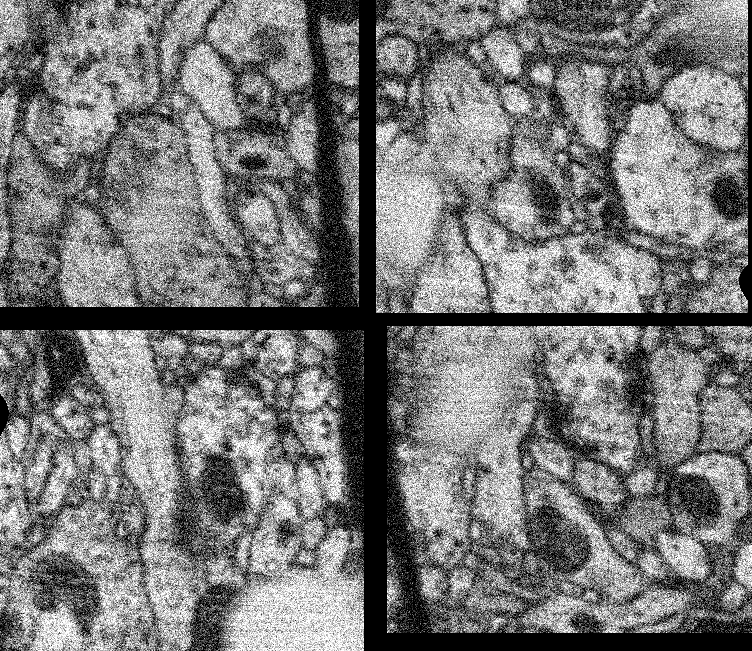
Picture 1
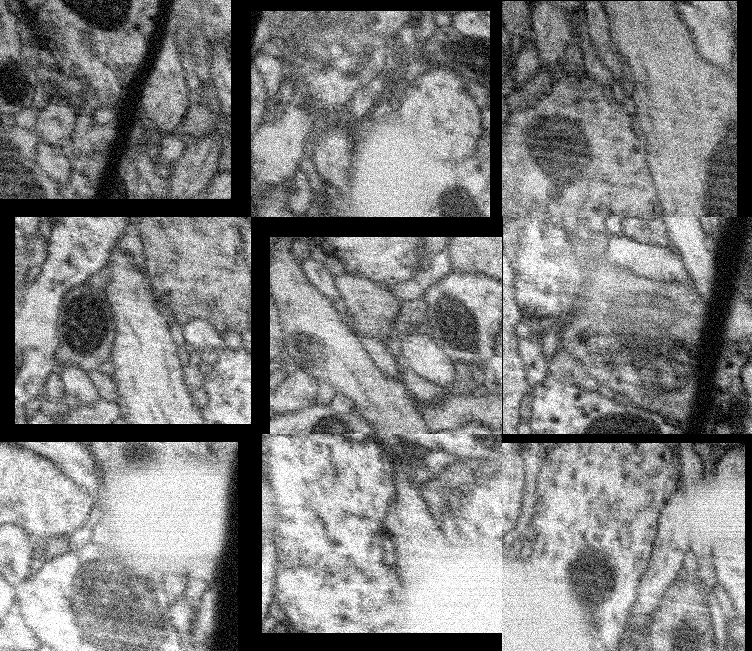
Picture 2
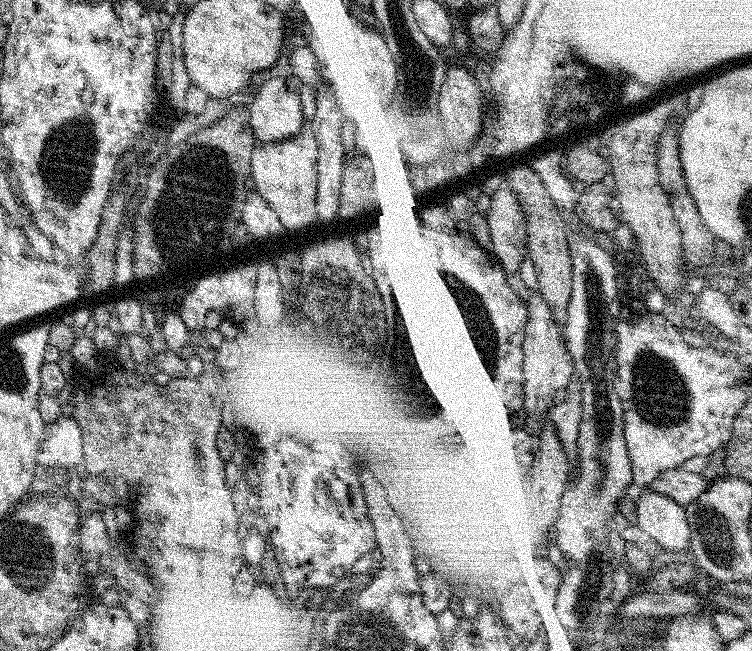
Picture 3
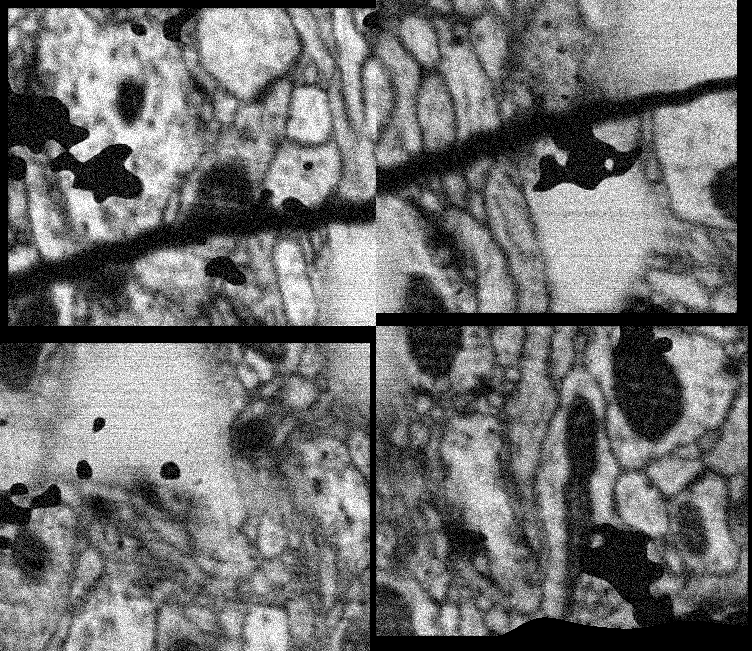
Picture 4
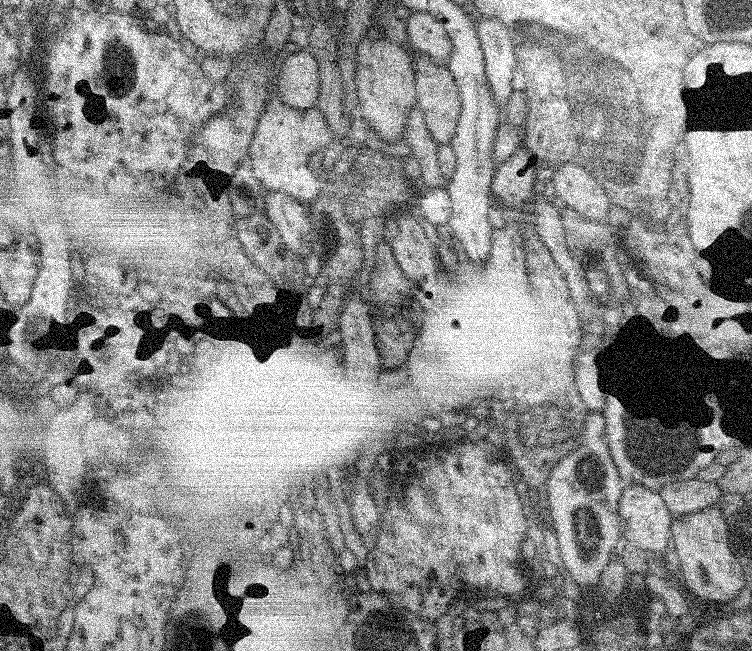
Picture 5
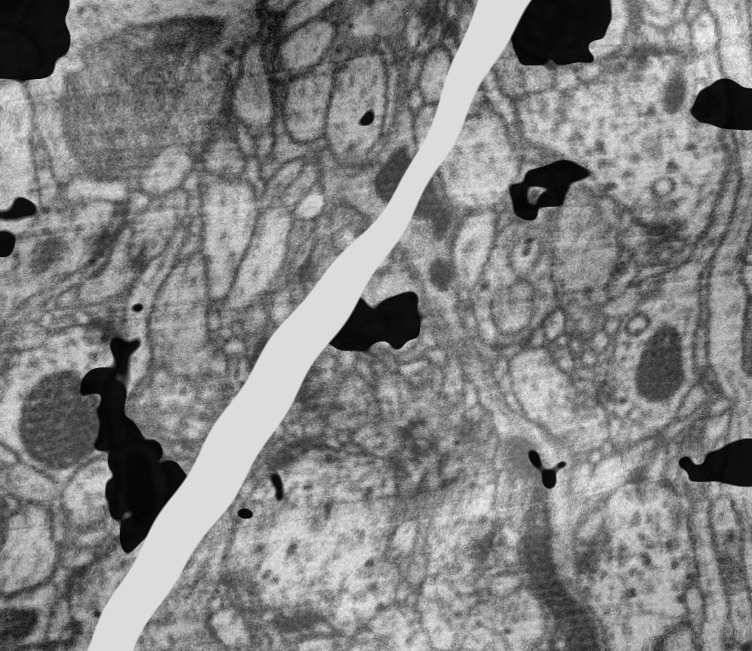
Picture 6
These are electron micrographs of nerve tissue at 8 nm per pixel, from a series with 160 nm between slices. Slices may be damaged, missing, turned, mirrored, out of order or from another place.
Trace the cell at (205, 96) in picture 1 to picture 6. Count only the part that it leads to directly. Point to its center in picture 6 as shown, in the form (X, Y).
(470, 248)

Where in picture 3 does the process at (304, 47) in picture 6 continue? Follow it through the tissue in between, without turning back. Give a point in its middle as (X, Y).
(431, 18)

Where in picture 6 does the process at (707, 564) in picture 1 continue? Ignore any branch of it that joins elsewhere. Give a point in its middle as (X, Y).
(94, 488)

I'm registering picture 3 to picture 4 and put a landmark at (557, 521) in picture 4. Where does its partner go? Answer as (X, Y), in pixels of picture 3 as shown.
(572, 532)

